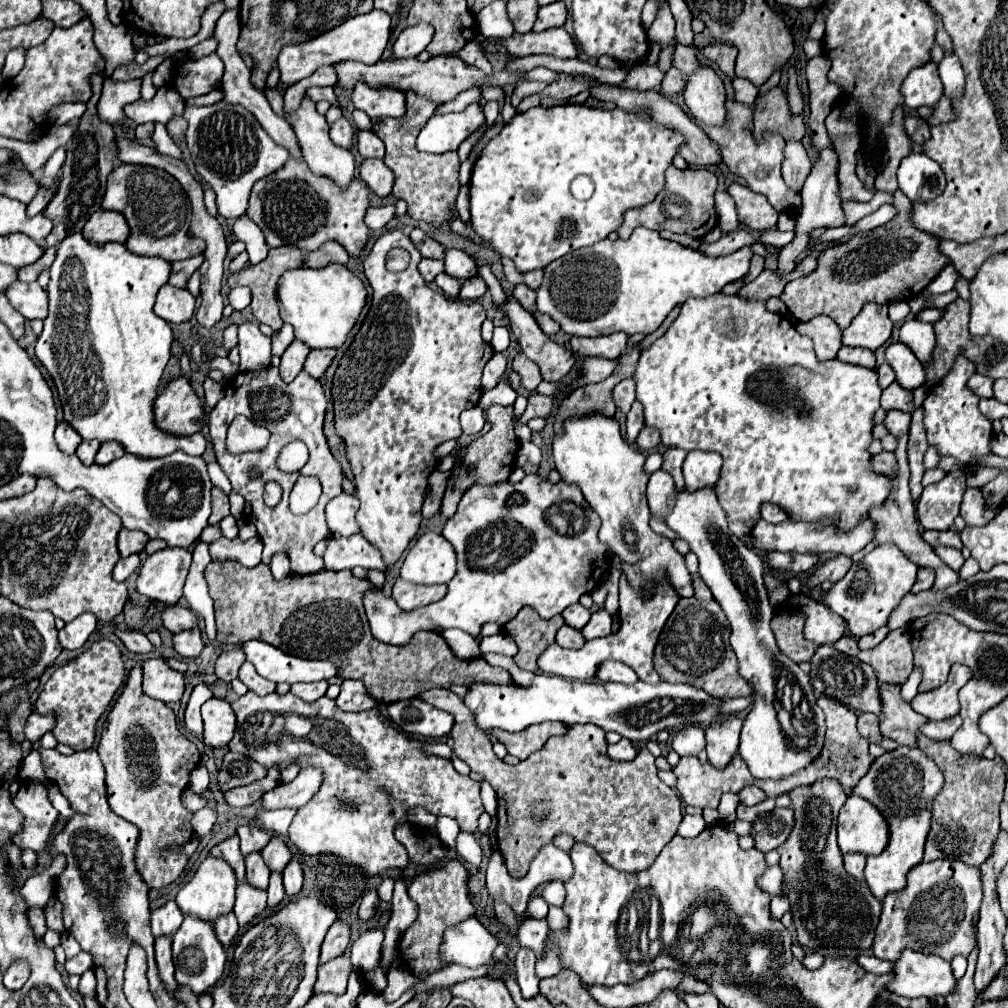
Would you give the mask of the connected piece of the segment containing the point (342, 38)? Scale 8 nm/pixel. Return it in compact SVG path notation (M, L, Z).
M373 10L363 16L355 16L339 28L333 28L331 32L323 32L317 38L311 38L303 44L287 44L281 48L277 64L281 70L281 84L295 84L307 76L311 76L319 66L323 64L339 64L345 60L357 60L363 64L375 64L387 42L389 42L389 28L391 28L391 18L383 10Z

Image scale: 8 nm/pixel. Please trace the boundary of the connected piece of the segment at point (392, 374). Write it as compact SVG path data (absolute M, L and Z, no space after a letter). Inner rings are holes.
M401 231L387 232L375 242L363 262L363 272L373 288L371 308L351 346L341 356L331 388L335 434L345 442L347 460L355 476L355 496L361 502L357 522L361 534L383 552L387 564L397 562L415 538L421 524L427 478L439 464L435 448L461 436L459 414L477 406L483 392L481 372L493 356L491 344L481 338L481 324L485 320L483 306L479 302L445 298L441 292L431 289L417 270L419 260L419 250ZM391 248L403 248L411 254L411 262L403 272L389 272L385 268L385 258Z

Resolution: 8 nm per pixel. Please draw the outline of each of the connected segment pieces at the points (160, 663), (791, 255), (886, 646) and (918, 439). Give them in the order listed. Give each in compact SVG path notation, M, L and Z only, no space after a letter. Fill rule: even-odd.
M149 658L143 662L143 692L165 704L179 702L185 690L181 672L169 668L165 658Z
M833 144L829 148L823 148L805 180L805 186L801 190L801 198L803 198L803 210L801 214L795 218L797 226L795 226L795 240L791 244L787 244L781 252L779 252L779 268L777 274L779 276L787 276L795 270L795 262L799 260L799 254L807 248L809 244L809 232L813 228L833 228L833 226L841 226L843 224L843 210L841 210L841 198L839 198L839 186L837 186L837 170L839 170L839 154L833 148Z
M897 628L887 634L887 638L871 648L871 650L859 650L855 636L843 636L833 644L839 652L857 658L859 662L865 662L873 666L879 682L891 682L891 684L903 684L913 668L913 652L911 652L911 632L909 628Z
M917 408L911 414L911 426L909 426L909 446L907 446L907 456L909 456L909 468L911 468L911 480L909 480L909 488L911 488L911 496L913 502L921 496L921 478L925 474L923 468L923 454L927 452L929 444L927 444L927 436L925 436L925 428L923 428L923 410Z

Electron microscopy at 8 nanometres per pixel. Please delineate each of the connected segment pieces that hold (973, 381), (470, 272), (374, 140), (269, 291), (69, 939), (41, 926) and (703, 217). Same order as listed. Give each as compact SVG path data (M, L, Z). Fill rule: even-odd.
M973 374L967 380L967 388L973 390L979 398L991 398L993 396L993 380L983 374Z
M459 248L445 250L443 262L445 262L445 272L459 280L467 280L477 274L477 264L465 250L459 250Z
M357 130L357 150L361 158L383 158L385 144L371 130Z
M279 246L279 248L273 248L269 250L269 256L259 262L257 266L249 266L247 270L239 270L235 274L231 274L227 278L229 286L249 286L251 288L251 310L253 310L253 316L261 322L261 324L267 324L271 326L273 330L279 330L283 326L283 320L279 316L279 310L277 310L277 300L275 300L275 286L277 286L277 280L279 276L285 272L285 270L291 270L291 268L299 268L303 266L303 254L299 248L291 248L291 246Z
M65 932L62 935L61 946L63 947L63 949L65 951L67 959L73 958L74 956L79 954L79 952L82 951L80 945L78 944L78 942L68 932Z
M31 908L31 928L35 928L35 936L43 938L47 924L45 924L45 912L41 908Z
M671 166L665 174L665 188L657 194L657 198L651 204L645 204L643 208L631 208L623 214L623 224L617 228L619 238L627 240L637 226L645 226L649 230L671 230L679 234L691 234L695 238L703 238L709 230L717 224L717 212L713 204L713 194L717 188L717 176L705 168L701 170L677 170Z

